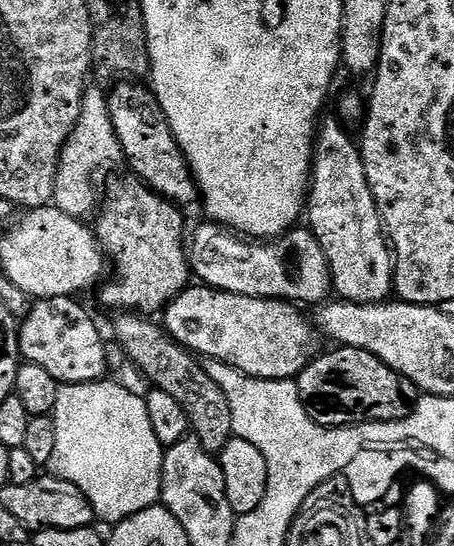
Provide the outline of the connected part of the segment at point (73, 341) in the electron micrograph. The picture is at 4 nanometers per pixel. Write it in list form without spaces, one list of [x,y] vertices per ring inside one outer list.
[[[49,297],[30,304],[27,316],[18,324],[19,351],[33,365],[41,365],[61,385],[98,383],[107,371],[107,347],[95,319],[79,304],[78,298]]]

